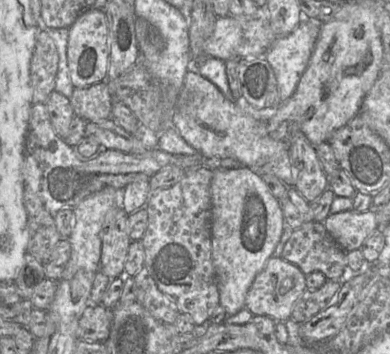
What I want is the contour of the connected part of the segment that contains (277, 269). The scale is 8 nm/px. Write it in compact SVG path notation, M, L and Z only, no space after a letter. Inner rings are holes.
M271 256L257 274L245 298L245 308L254 316L268 316L276 322L291 319L294 304L306 290L306 276L294 264Z

